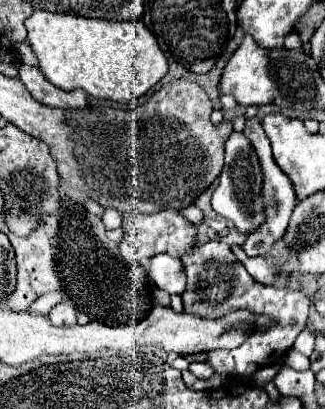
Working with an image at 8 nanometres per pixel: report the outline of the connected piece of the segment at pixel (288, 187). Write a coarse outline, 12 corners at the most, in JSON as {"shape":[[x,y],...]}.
{"shape":[[256,117],[244,135],[262,167],[266,221],[246,235],[250,257],[266,255],[286,233],[298,199],[274,163]]}

